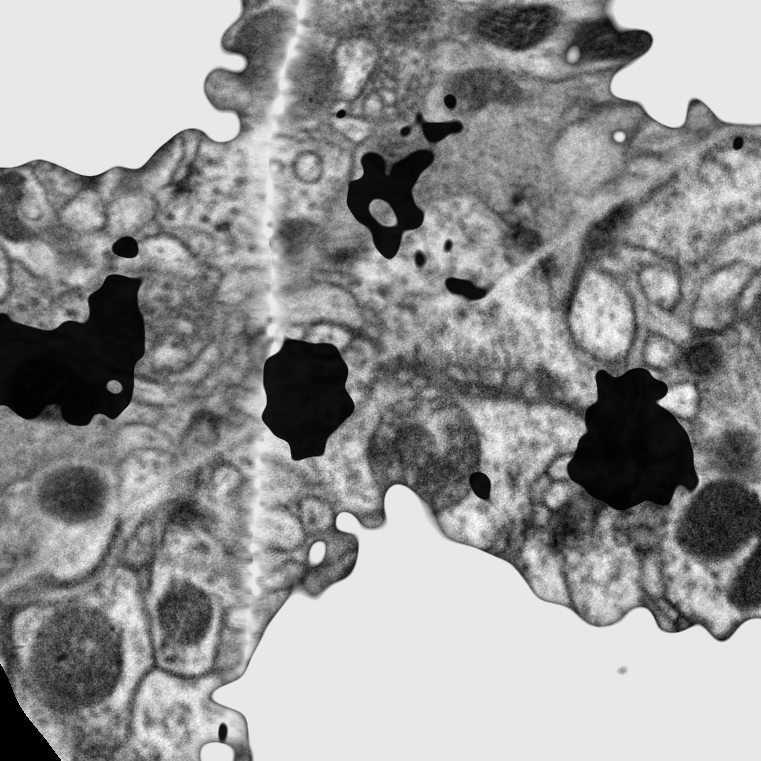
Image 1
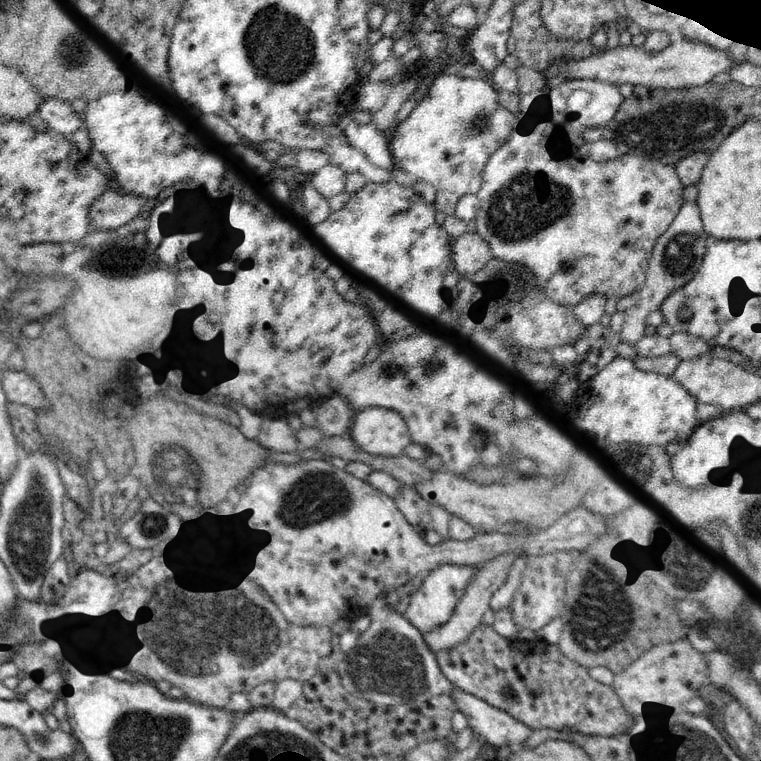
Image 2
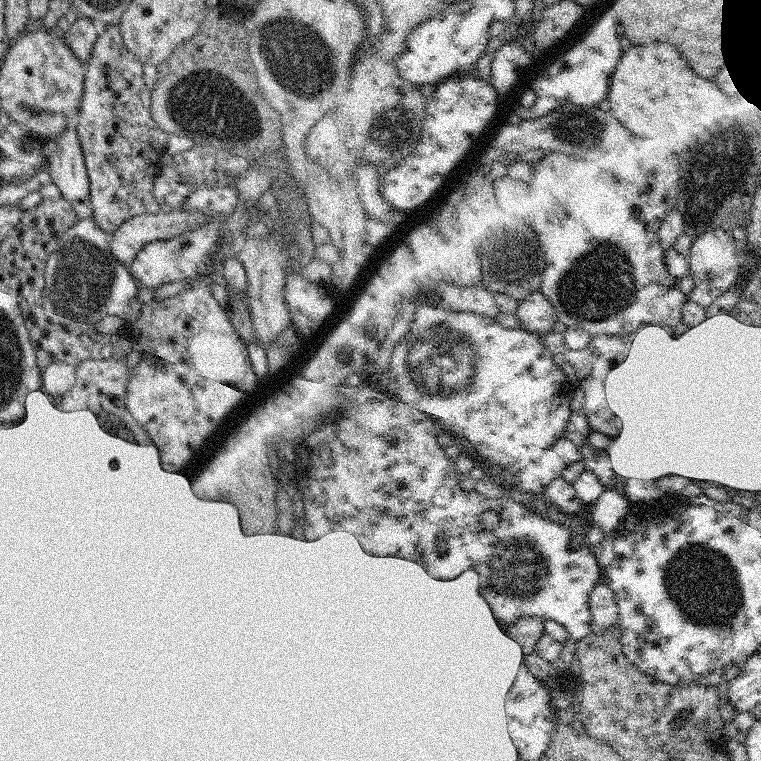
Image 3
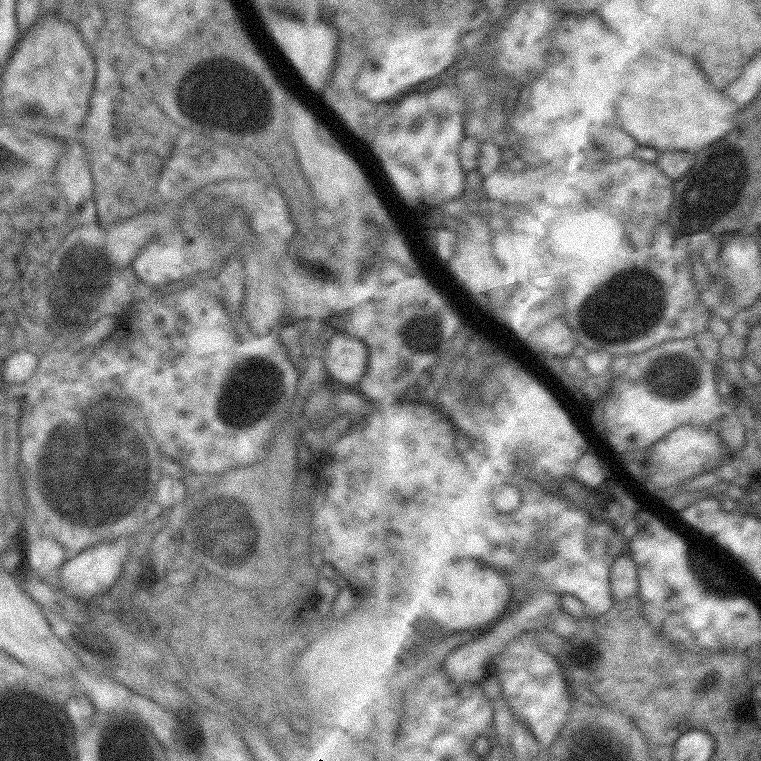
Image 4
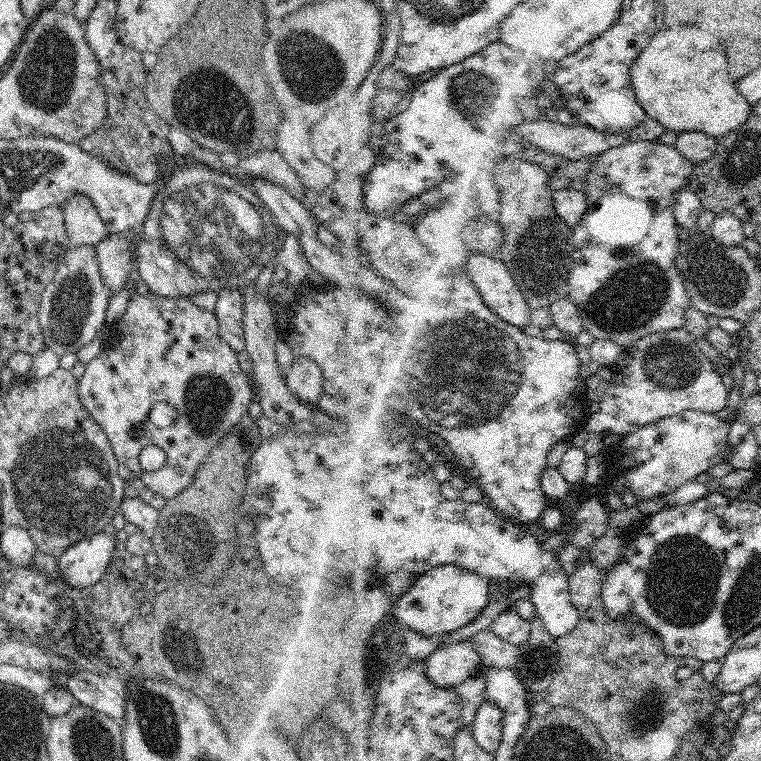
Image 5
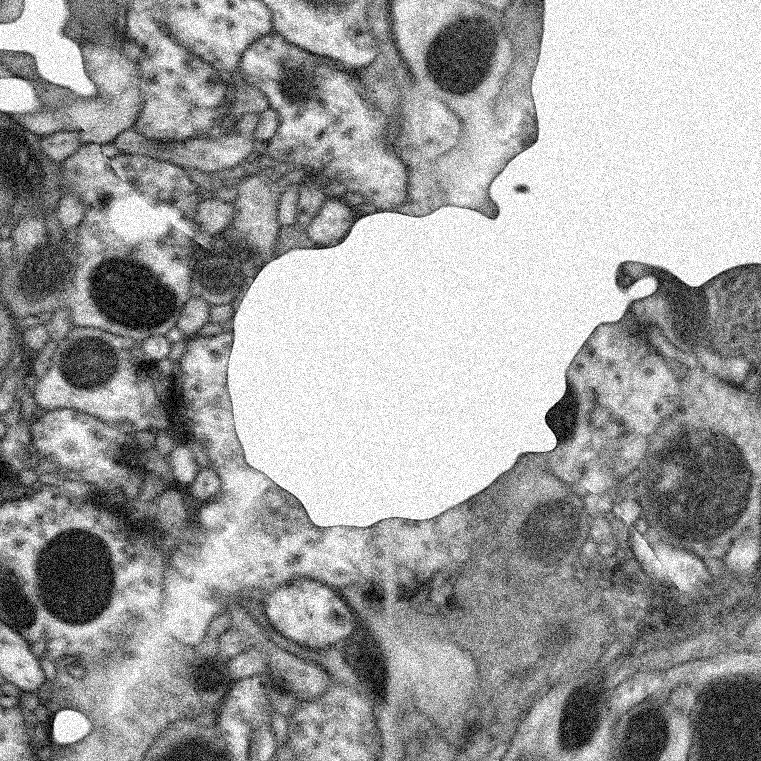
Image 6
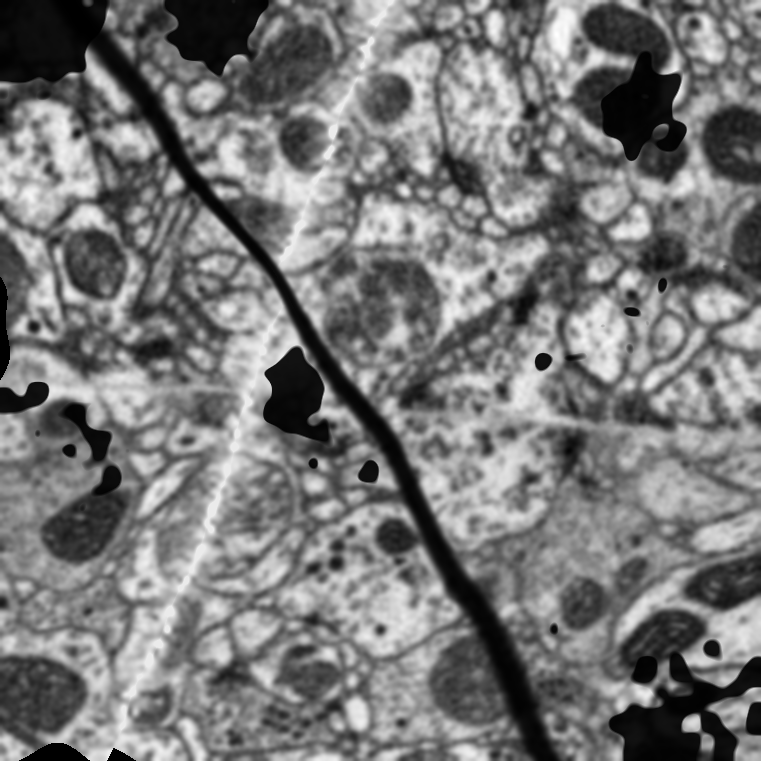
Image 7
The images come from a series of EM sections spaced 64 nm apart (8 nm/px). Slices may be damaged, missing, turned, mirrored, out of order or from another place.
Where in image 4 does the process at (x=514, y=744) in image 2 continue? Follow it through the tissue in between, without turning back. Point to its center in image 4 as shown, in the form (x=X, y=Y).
(x=73, y=175)

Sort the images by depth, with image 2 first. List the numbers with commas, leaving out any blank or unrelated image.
2, 3, 4, 6, 5, 1, 7

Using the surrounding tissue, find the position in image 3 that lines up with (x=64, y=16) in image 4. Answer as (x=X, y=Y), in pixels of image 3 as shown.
(x=51, y=21)

